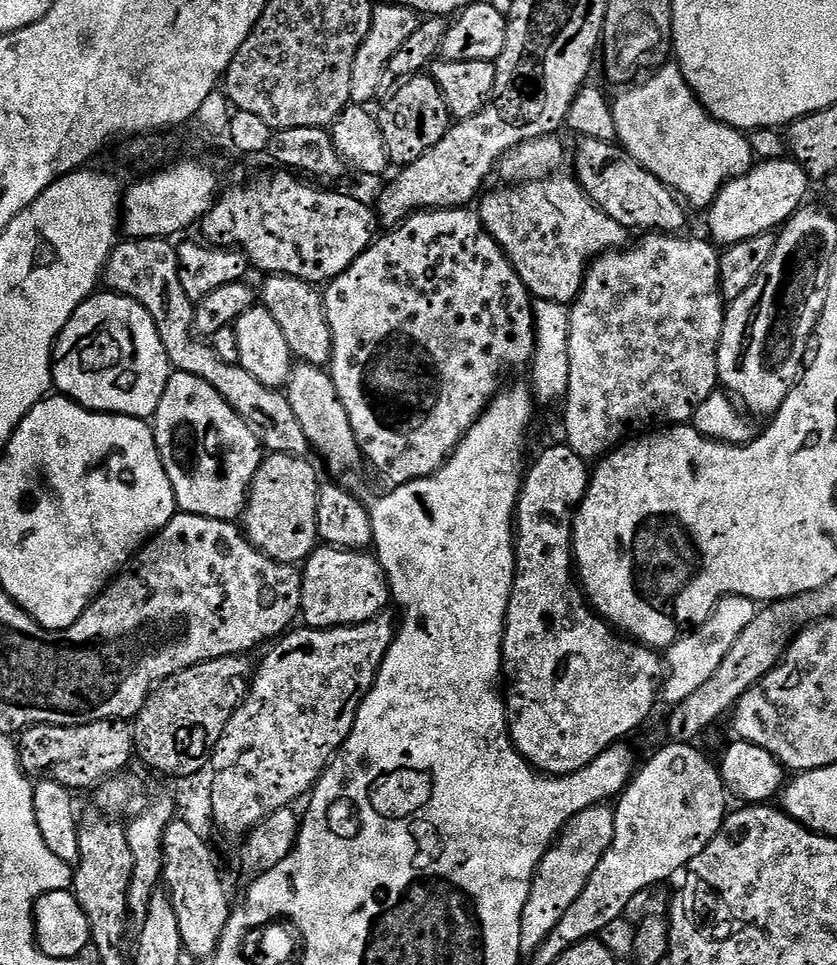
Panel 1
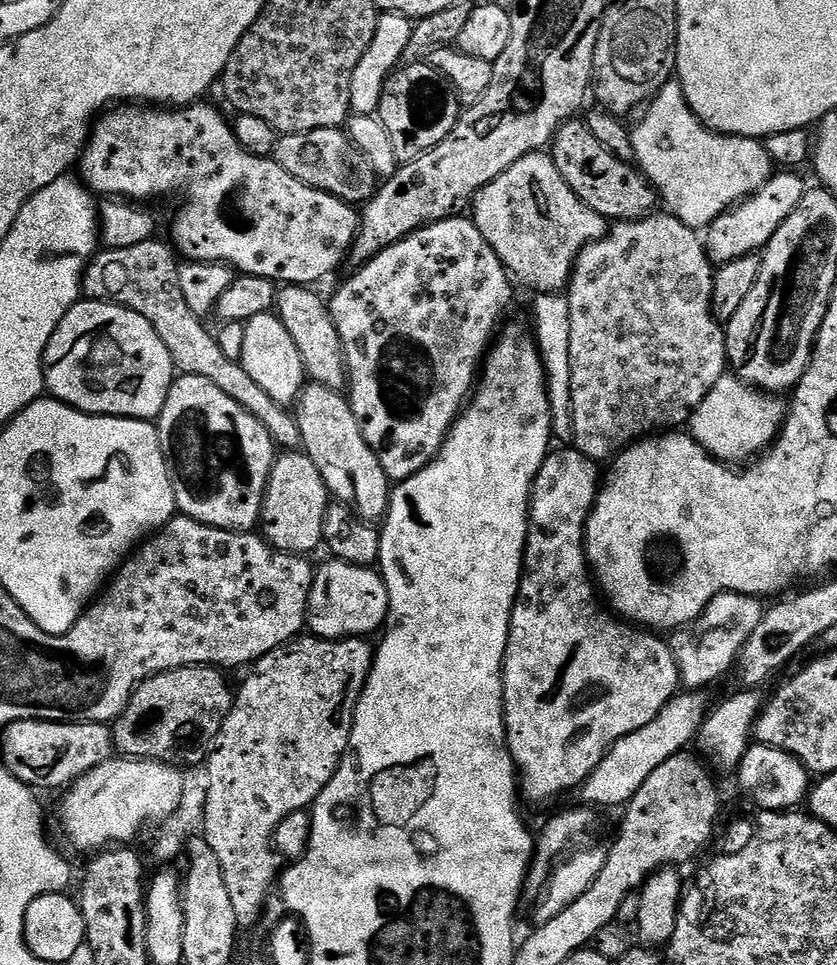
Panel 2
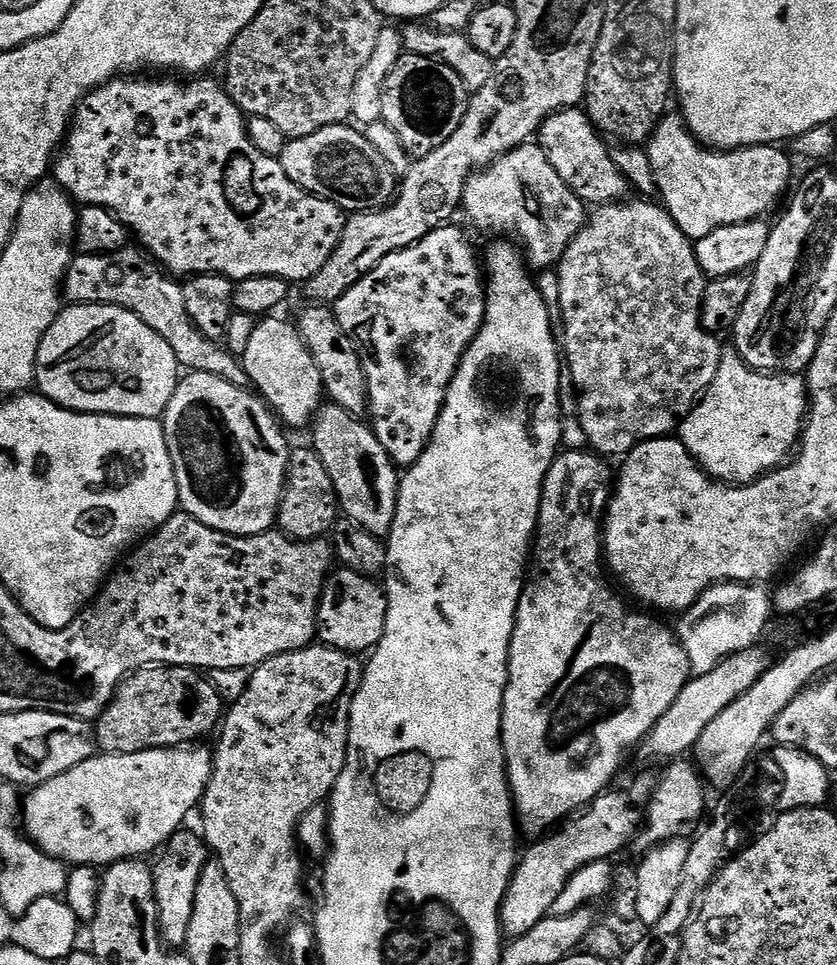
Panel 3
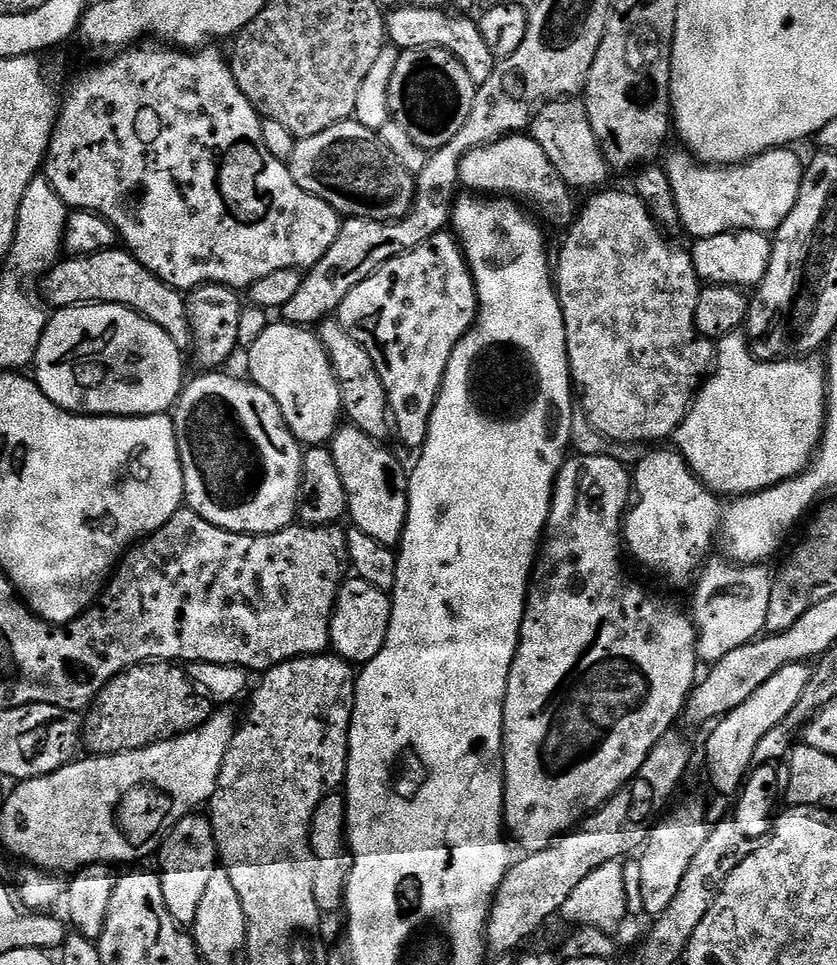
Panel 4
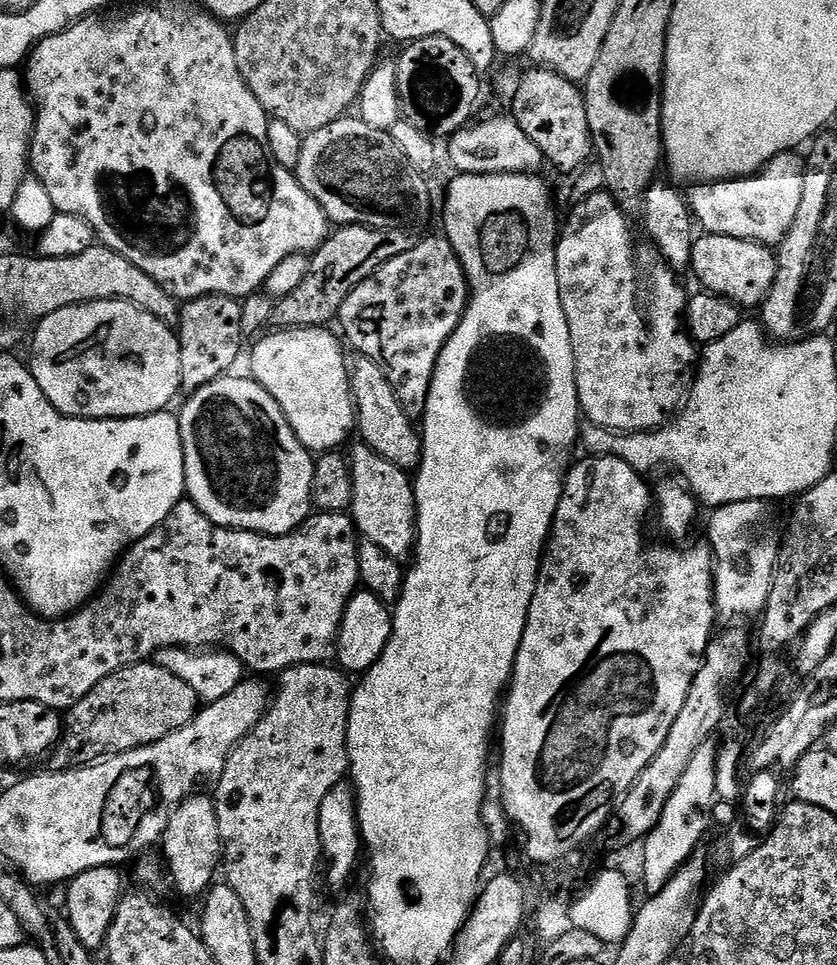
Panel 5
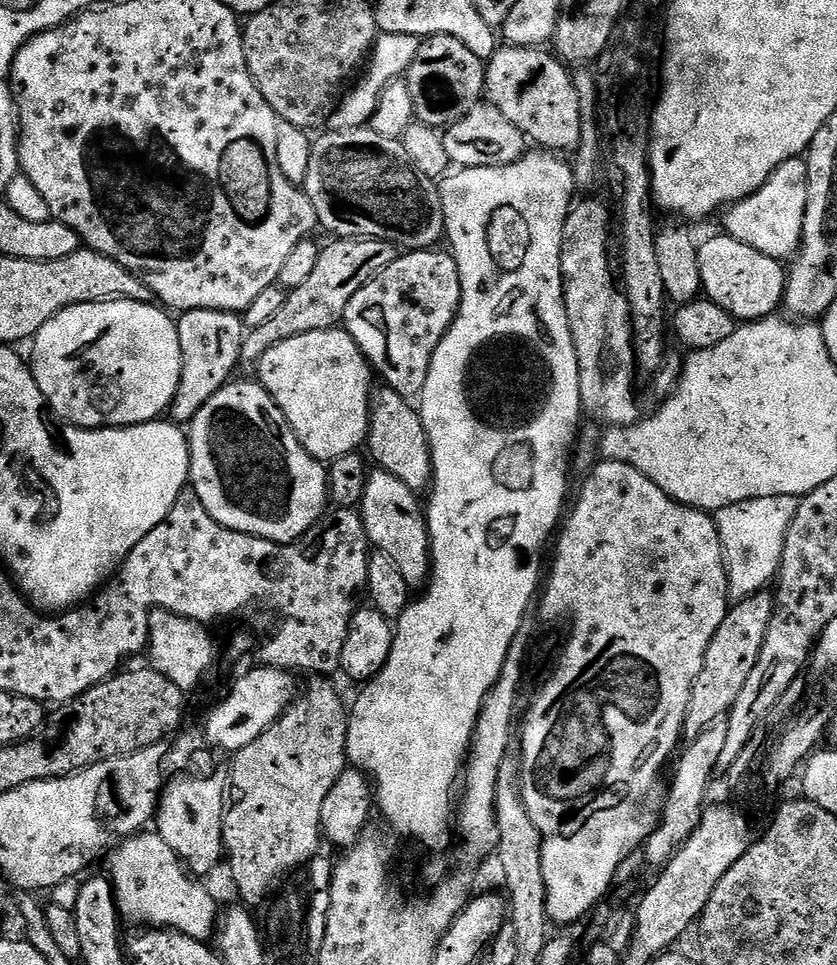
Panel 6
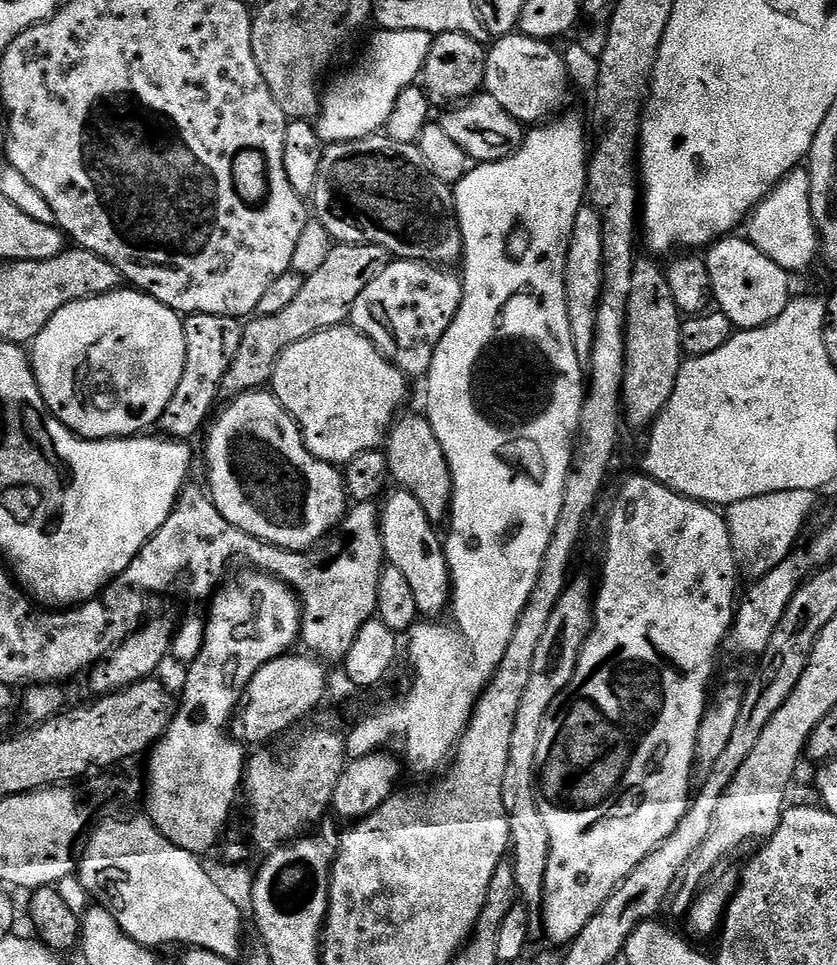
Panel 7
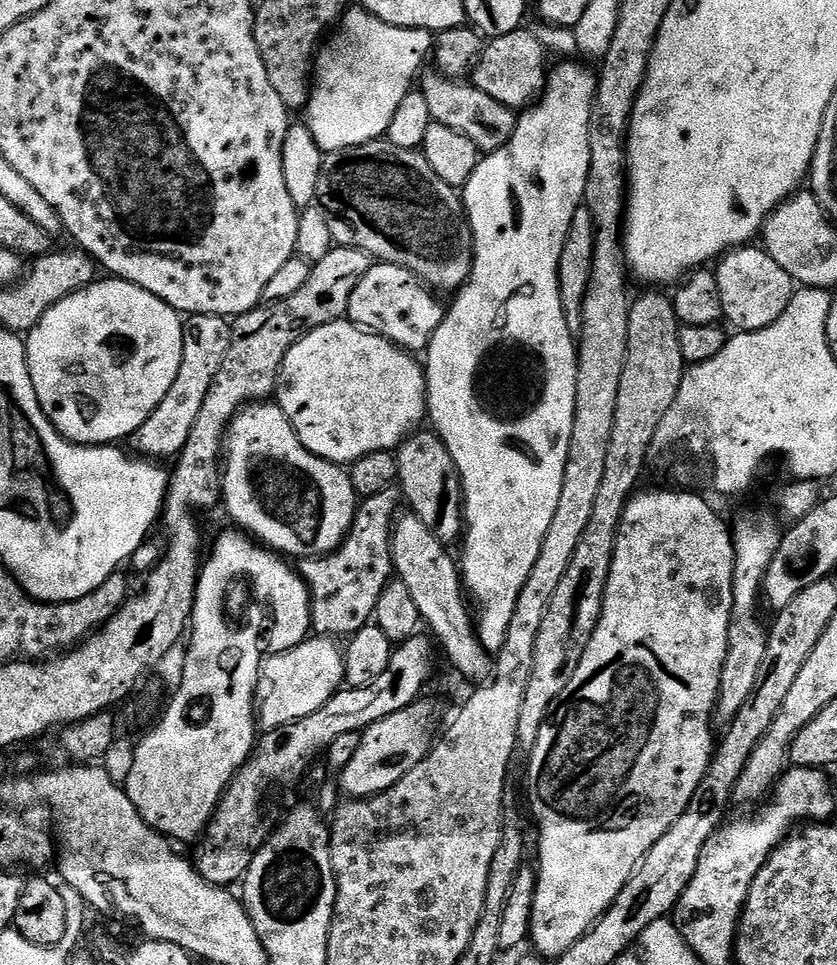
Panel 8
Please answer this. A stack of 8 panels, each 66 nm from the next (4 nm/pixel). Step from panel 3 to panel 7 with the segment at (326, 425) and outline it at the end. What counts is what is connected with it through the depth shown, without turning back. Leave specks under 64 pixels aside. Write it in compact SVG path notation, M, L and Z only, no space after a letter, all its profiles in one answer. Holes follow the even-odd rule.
M403 490L395 491L389 491L379 505L384 558L388 564L398 566L398 570L407 579L420 613L432 618L435 617L432 616L435 612L440 612L443 608L445 611L450 604L450 573L444 542L441 533L436 533L437 525L428 519L426 510L422 510L422 502L418 502L414 494Z

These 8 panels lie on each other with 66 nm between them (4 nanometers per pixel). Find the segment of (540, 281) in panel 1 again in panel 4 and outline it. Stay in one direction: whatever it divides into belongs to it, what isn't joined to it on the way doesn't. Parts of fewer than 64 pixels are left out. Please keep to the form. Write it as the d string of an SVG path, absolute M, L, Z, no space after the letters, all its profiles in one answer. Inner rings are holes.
M528 134L503 136L500 140L470 149L460 159L460 184L468 187L465 189L472 194L491 194L525 205L533 204L540 211L539 219L559 230L567 229L578 211L568 183L556 173L550 158L546 158L546 150L542 150L542 146L538 146L538 142L534 142Z

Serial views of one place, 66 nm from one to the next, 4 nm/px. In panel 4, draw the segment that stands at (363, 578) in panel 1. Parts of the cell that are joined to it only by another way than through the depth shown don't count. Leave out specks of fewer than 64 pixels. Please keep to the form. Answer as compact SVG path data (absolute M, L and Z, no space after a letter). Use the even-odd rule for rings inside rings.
M359 578L345 579L338 590L336 605L330 618L331 651L353 666L369 664L378 658L378 650L386 642L386 634L390 630L390 614L392 613L391 595L378 586L370 586L370 582Z

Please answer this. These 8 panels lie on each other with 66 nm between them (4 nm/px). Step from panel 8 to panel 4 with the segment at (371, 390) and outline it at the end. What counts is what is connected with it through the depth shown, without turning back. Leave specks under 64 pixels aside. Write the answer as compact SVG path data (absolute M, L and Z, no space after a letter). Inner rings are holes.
M269 323L258 342L247 349L248 372L257 384L282 410L286 426L304 446L324 446L342 424L340 387L330 358L315 331L299 324Z

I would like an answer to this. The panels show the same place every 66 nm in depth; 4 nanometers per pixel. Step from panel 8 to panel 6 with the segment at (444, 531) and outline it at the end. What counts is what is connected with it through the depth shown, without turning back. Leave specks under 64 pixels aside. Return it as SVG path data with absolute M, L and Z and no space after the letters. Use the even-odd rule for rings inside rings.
M381 387L372 397L372 421L368 423L367 451L372 451L371 459L376 459L375 467L382 472L394 474L394 478L402 478L406 486L417 494L429 491L432 483L432 451L426 434L426 426L422 426L422 418L415 407L412 408L405 397L394 389Z

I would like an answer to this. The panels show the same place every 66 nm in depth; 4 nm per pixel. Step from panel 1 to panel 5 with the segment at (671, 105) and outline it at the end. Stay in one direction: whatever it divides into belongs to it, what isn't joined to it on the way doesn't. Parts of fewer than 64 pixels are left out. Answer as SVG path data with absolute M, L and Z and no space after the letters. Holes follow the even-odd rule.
M799 151L783 152L773 158L766 167L760 169L755 176L746 176L743 180L723 180L716 185L703 185L693 189L687 197L693 217L705 233L714 236L729 236L739 240L753 240L756 244L778 246L786 238L788 231L794 226L794 218L798 218L798 206L802 206L802 186L804 185L804 169L806 160Z

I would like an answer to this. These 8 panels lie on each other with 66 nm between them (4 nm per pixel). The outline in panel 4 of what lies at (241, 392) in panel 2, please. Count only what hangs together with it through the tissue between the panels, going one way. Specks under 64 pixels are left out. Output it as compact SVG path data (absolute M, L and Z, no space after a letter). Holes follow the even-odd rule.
M123 247L108 248L105 252L89 256L69 255L53 264L40 282L40 288L44 291L45 296L43 299L49 305L52 303L53 309L77 308L80 304L120 304L124 308L132 308L138 315L154 322L154 326L162 326L162 330L166 330L166 334L170 334L170 338L174 338L174 346L178 346L182 350L192 347L192 335L190 334L190 324L186 318L184 296L166 282L159 280L150 270L146 270L146 266L142 266L142 262L138 262L138 258L134 258L132 253Z

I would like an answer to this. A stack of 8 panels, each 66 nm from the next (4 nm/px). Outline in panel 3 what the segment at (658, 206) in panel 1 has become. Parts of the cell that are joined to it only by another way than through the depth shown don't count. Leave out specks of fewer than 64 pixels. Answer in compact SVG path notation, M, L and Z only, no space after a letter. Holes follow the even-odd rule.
M583 107L564 108L561 112L553 112L540 127L538 143L540 149L546 154L546 158L550 158L550 166L554 166L554 170L558 170L558 178L562 178L562 182L566 182L566 186L570 186L570 190L574 190L576 197L583 200L585 205L614 204L623 201L629 195L628 179L624 177L622 170L618 170L610 148L604 145L605 137L593 126L592 120Z

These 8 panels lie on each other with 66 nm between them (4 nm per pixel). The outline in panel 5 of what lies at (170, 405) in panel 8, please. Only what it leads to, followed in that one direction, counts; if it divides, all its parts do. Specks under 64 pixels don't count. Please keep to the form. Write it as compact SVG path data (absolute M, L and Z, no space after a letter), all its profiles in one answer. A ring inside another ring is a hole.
M203 296L181 307L178 321L180 341L180 378L185 393L191 394L218 378L229 375L240 356L240 343L246 340L242 330L242 303L234 296Z

